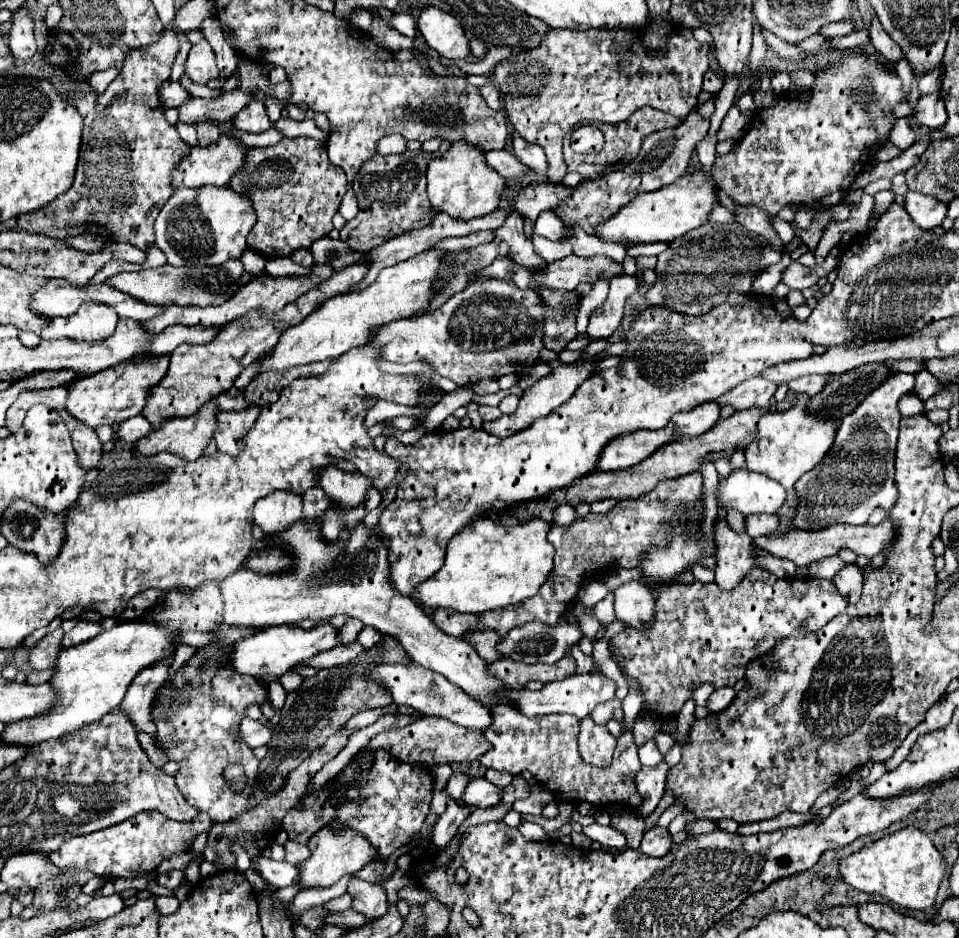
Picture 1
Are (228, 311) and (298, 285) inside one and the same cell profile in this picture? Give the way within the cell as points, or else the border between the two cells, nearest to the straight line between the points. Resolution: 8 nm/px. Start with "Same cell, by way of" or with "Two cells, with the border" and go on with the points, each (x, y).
Same cell, by way of (265, 301)

